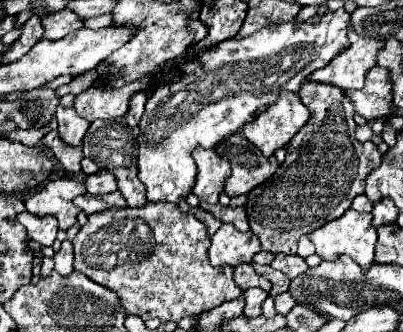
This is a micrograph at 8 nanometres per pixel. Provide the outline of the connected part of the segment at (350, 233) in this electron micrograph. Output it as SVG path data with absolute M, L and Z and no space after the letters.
M346 210L338 220L326 222L322 228L310 234L312 244L316 246L316 254L322 260L338 258L338 254L350 256L362 268L372 266L374 262L374 244L376 244L376 228L372 226L372 218L368 212Z

